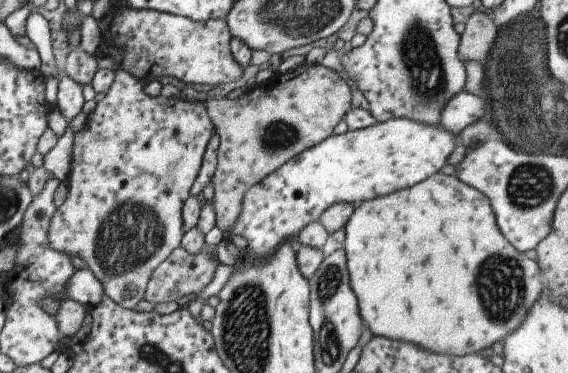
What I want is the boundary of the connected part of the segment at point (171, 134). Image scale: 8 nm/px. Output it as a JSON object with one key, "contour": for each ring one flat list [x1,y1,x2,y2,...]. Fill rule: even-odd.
{"contour":[[118,70,108,93,88,115,85,126,74,132,68,194,64,203,55,209,49,225,49,244,53,250,84,259,103,285,104,293,119,306,133,310,144,299,154,269,181,245,185,234,181,211,191,195,192,184,214,133,204,103,184,102,178,96,148,96,140,80]]}

